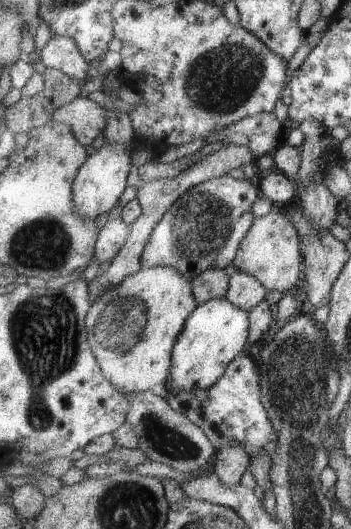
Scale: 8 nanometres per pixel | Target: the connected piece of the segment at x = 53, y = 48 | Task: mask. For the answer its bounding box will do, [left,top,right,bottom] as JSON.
[40,37,89,84]

